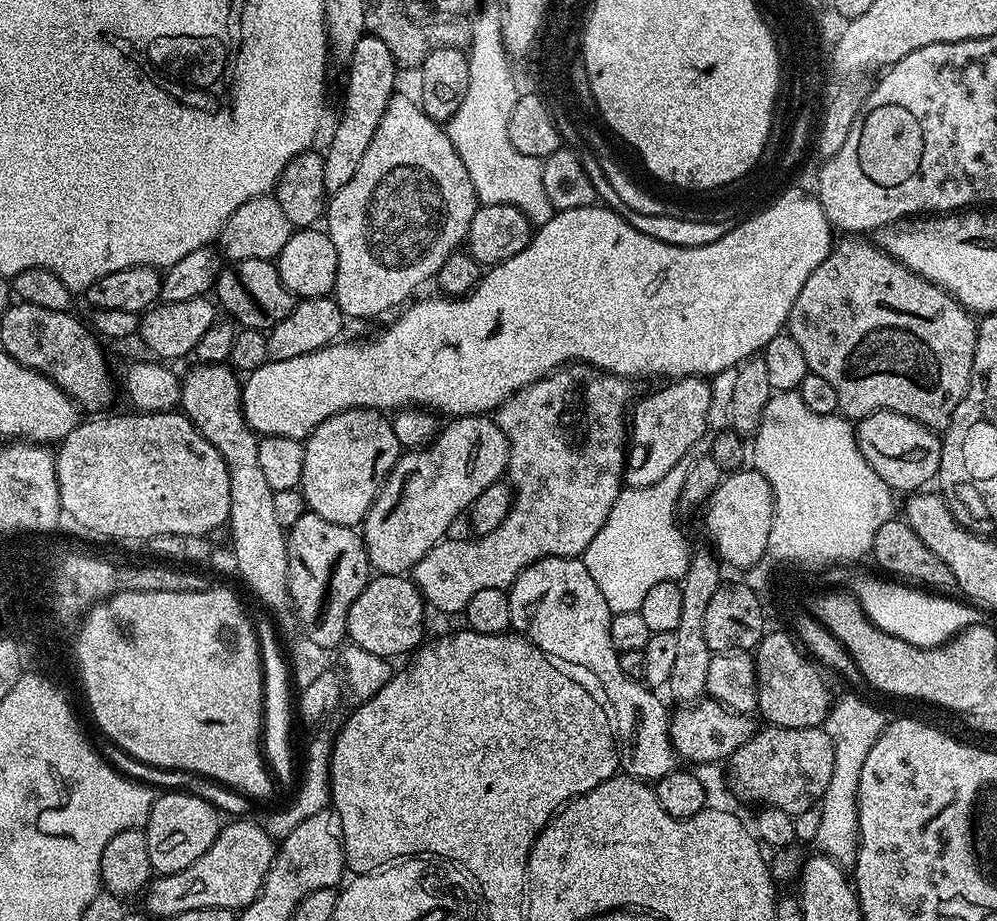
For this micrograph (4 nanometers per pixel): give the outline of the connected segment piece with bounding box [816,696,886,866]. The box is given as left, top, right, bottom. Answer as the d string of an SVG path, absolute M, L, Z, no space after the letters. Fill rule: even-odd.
M844 696L828 709L822 727L830 734L830 742L834 742L834 774L830 774L830 786L826 786L826 794L818 805L821 816L816 840L823 855L841 865L852 866L858 847L858 778L862 778L862 762L866 762L866 754L870 754L870 746L874 746L884 732L886 719L874 705L856 696Z

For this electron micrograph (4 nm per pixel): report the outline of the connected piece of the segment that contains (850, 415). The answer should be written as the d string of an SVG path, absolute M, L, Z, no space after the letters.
M844 238L844 241L837 243L832 249L832 253L825 258L822 266L806 278L806 286L798 290L798 298L794 298L794 306L788 315L786 325L787 335L798 342L799 348L802 349L802 355L806 357L809 372L819 374L834 386L834 391L838 393L838 406L840 412L847 419L853 422L859 422L863 416L869 416L875 412L897 412L906 414L918 422L922 422L926 427L933 430L943 430L947 428L958 402L966 394L970 386L970 374L974 366L974 346L976 345L976 330L978 320L973 313L954 299L944 288L940 288L934 282L922 278L914 270L907 268L902 262L898 262L888 252L883 252L875 243L869 242L864 238Z

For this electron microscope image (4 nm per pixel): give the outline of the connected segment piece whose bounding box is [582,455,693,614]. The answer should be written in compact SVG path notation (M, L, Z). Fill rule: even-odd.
M691 455L683 456L674 470L654 482L654 486L621 487L602 530L594 534L594 542L584 552L586 570L590 570L590 578L602 590L602 598L606 598L606 606L610 606L612 613L639 612L646 593L658 586L658 582L680 582L687 574L690 549L676 525L676 508L692 462Z

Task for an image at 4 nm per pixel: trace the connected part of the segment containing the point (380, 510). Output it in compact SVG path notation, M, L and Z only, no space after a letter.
M491 415L462 416L447 421L448 425L437 431L431 444L405 451L397 460L388 479L380 487L378 498L364 516L362 535L368 552L368 563L377 573L386 576L403 576L411 573L416 563L434 545L449 535L448 527L471 509L472 503L486 490L497 483L508 470L508 439L500 425Z

